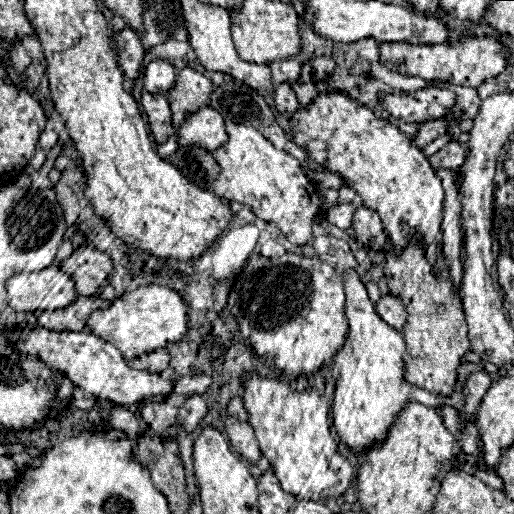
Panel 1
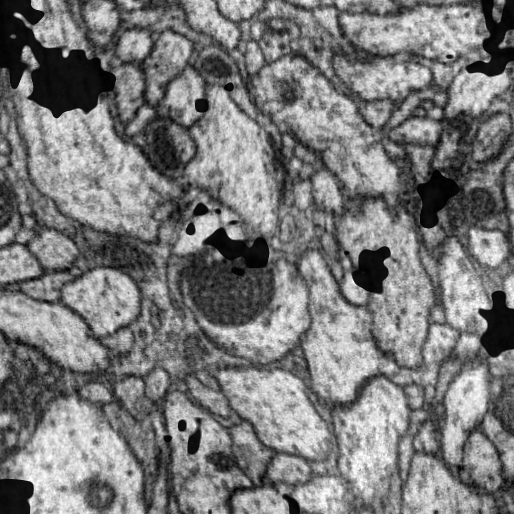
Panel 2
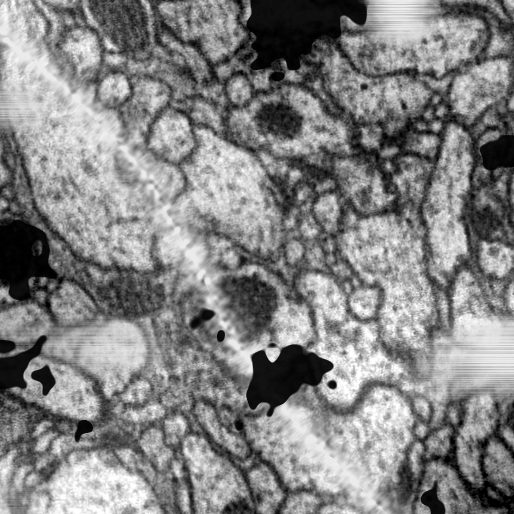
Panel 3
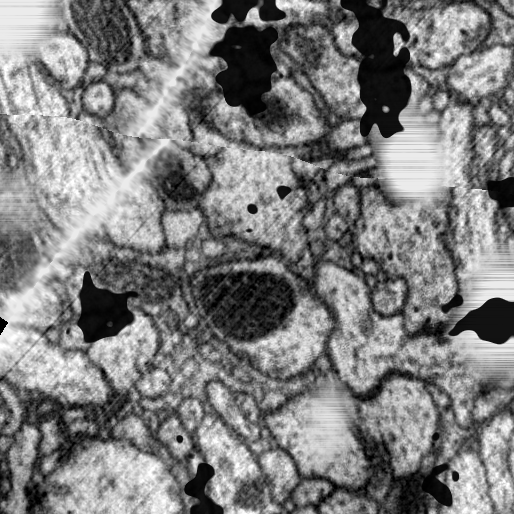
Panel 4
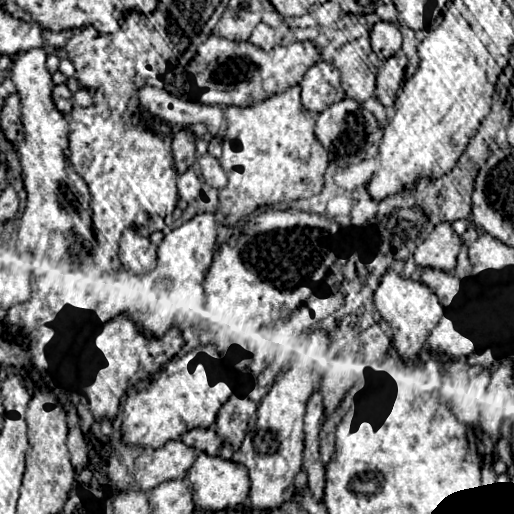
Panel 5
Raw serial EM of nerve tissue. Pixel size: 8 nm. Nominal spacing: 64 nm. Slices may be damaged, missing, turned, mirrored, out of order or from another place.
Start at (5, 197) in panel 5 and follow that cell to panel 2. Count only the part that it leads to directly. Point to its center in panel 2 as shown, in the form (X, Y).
(490, 247)

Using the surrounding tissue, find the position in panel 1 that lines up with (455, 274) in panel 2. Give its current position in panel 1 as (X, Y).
(485, 312)

